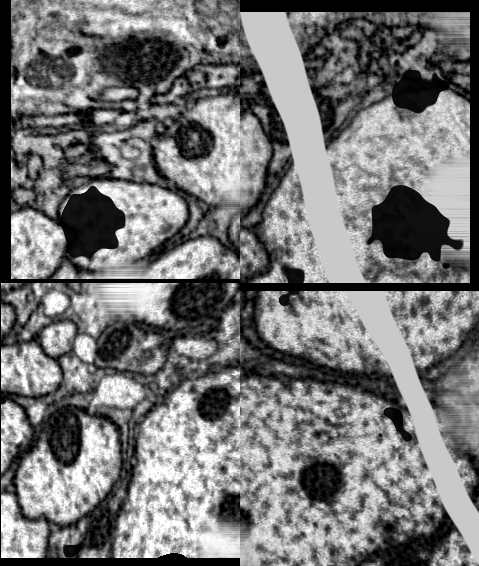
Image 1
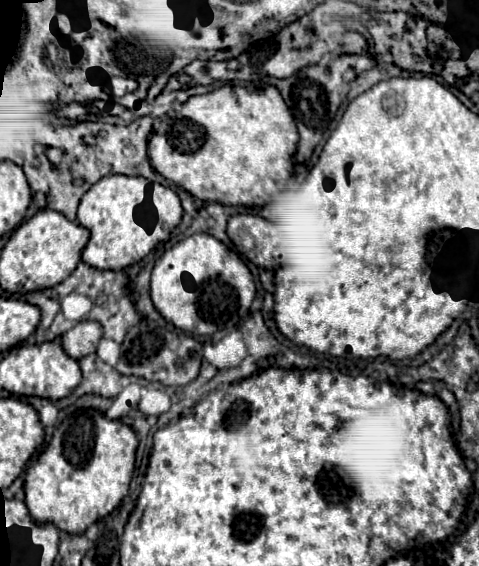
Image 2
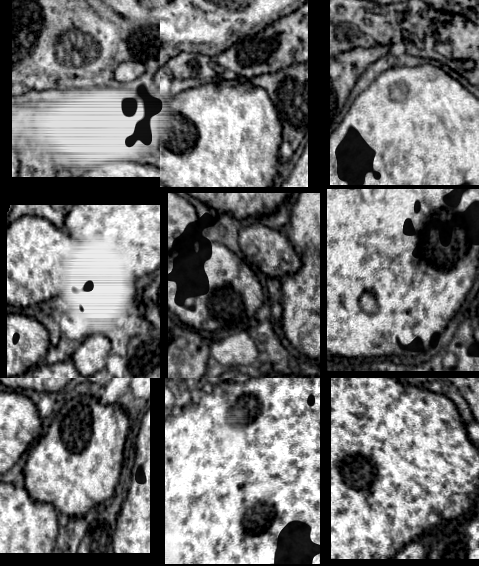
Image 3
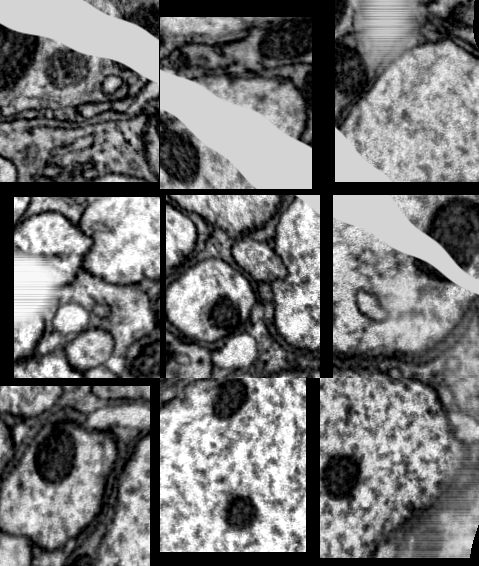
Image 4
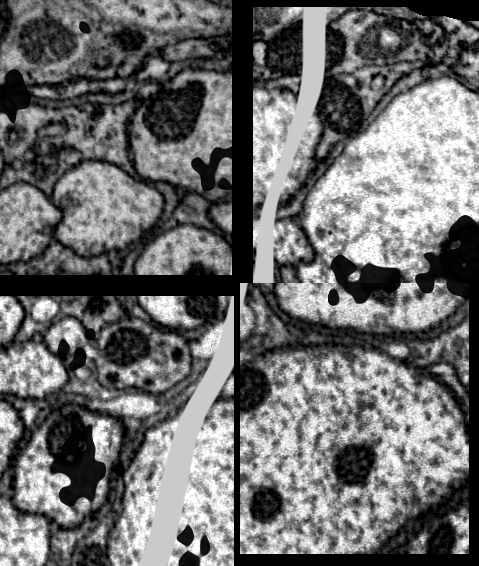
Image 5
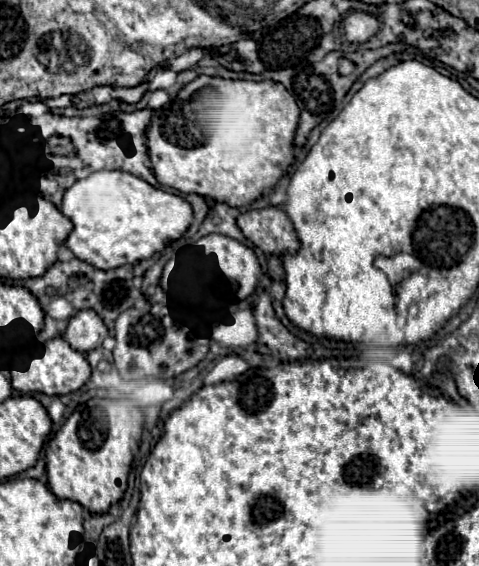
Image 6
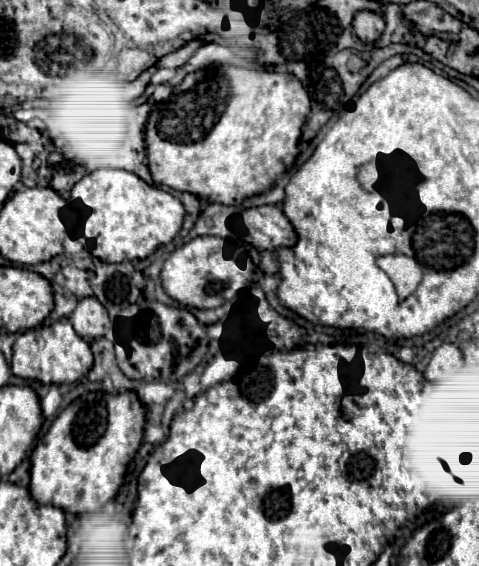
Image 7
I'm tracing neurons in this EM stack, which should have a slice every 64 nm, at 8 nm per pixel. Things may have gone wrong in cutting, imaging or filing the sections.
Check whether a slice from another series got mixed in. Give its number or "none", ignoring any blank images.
none

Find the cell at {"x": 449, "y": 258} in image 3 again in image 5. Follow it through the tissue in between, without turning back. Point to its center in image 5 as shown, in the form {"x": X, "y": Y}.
{"x": 443, "y": 161}

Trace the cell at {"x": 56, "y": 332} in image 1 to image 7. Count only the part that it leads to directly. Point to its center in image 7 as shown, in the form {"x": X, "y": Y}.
{"x": 90, "y": 319}

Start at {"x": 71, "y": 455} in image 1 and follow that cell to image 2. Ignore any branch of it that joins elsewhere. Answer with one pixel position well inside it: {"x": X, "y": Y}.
{"x": 83, "y": 476}

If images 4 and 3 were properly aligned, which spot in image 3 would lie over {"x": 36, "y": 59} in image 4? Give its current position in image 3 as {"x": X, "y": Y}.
{"x": 43, "y": 32}

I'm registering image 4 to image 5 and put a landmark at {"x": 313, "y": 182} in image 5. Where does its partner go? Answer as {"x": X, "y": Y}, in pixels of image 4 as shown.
{"x": 283, "y": 209}

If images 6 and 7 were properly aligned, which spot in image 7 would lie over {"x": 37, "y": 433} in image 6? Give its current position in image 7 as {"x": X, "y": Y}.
{"x": 25, "y": 432}

